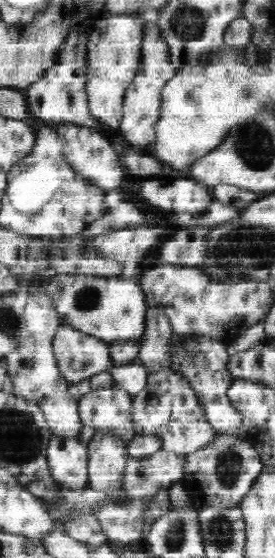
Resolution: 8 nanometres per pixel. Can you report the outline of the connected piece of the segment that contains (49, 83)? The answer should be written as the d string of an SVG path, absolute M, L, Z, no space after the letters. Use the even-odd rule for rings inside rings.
M75 27L71 36L67 39L60 52L59 64L46 72L45 78L38 83L33 83L26 88L28 96L31 120L46 120L53 124L63 122L74 122L75 124L86 124L93 128L99 127L105 130L105 126L98 122L89 113L87 104L87 93L85 93L85 38Z

